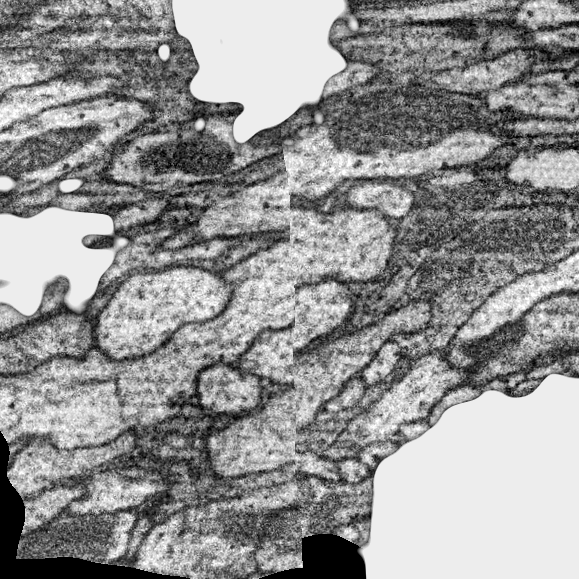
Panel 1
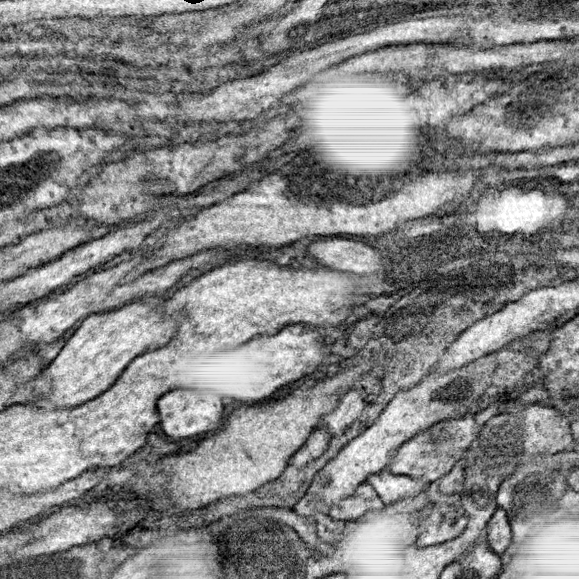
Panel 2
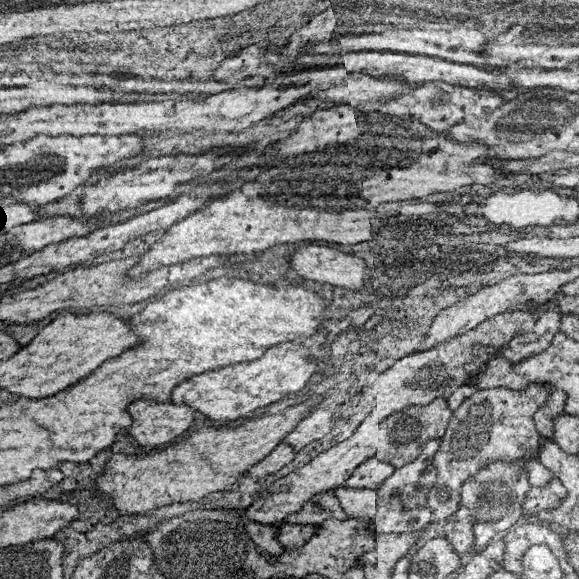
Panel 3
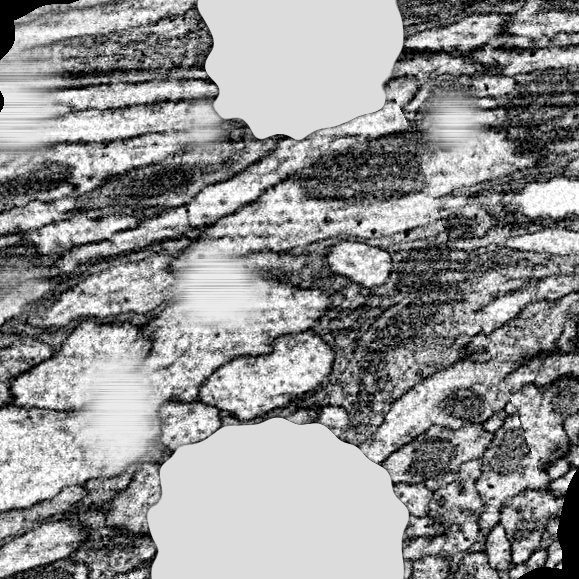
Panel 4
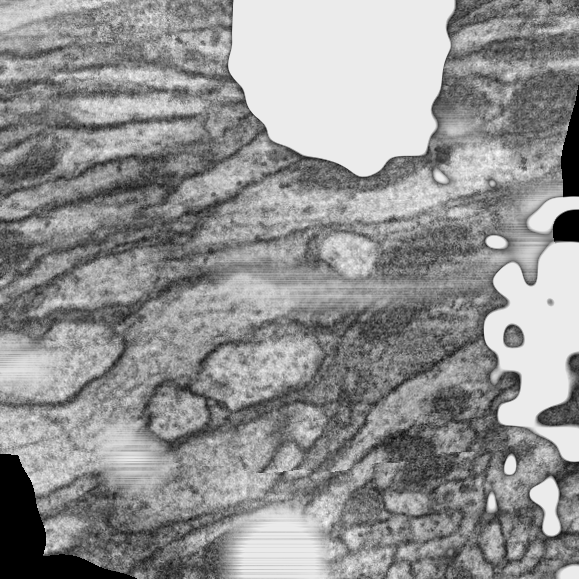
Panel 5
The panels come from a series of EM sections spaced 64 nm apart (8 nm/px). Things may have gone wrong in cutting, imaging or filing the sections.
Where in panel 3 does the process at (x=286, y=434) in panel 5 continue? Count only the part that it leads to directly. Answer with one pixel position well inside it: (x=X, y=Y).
(x=318, y=425)

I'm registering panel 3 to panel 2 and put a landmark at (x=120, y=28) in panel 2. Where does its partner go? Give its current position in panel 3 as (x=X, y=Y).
(x=134, y=40)

